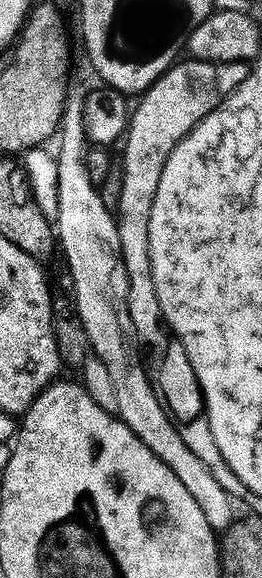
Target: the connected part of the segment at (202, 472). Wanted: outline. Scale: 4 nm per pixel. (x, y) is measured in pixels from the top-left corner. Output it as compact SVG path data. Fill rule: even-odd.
M68 94L60 121L60 137L59 151L55 155L58 165L58 213L55 216L57 239L60 250L65 253L73 281L73 309L81 317L92 354L107 365L112 378L117 398L115 413L180 478L181 485L200 506L205 521L217 533L221 533L234 522L234 502L205 465L203 455L189 447L176 427L178 424L163 409L136 341L136 330L129 316L128 274L125 273L124 259L121 257L118 220L114 212L109 211L98 192L98 186L89 179L89 140L84 125L82 94Z

